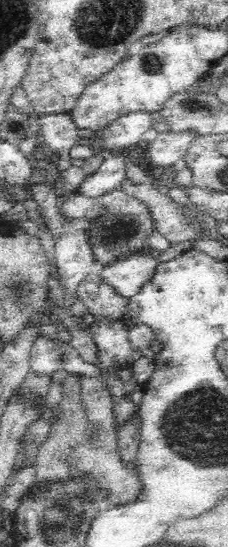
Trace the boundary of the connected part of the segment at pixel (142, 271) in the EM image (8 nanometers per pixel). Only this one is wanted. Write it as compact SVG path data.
M144 250L129 255L121 261L115 261L113 265L104 267L99 274L119 294L131 298L155 277L160 262L159 258L153 257Z

